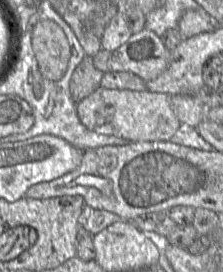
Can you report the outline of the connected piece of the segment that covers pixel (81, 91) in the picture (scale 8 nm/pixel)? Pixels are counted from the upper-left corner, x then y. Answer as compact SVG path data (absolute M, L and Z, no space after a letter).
M86 56L74 70L70 84L72 100L78 104L95 92L101 84L104 73L93 65L92 57Z

